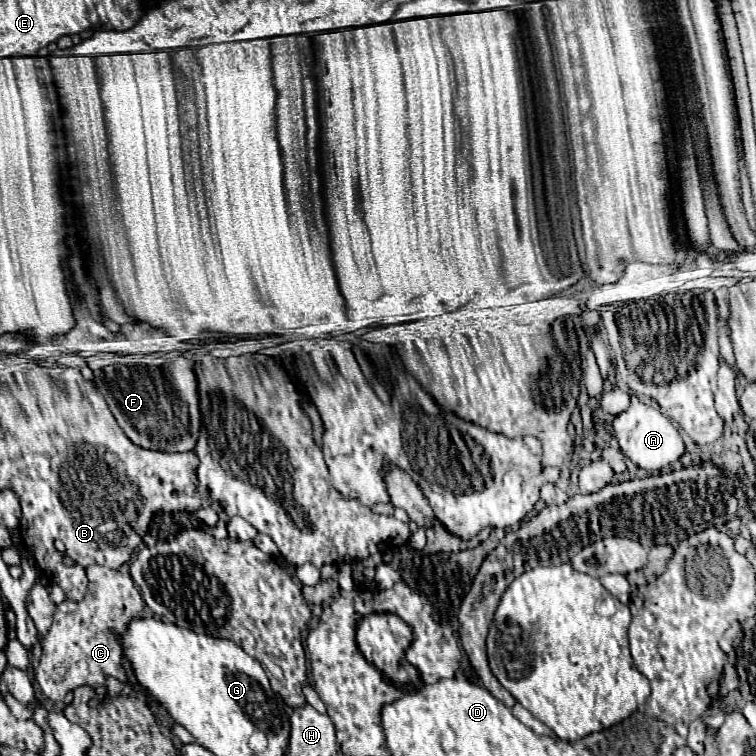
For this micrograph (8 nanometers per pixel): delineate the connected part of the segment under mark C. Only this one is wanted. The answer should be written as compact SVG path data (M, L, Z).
M88 566L86 568L88 574L88 592L86 598L82 602L72 602L66 600L62 604L56 606L56 614L54 614L54 622L48 630L46 636L42 636L42 658L40 658L40 666L36 670L36 682L40 684L42 692L52 700L52 702L62 702L64 696L78 688L78 686L92 686L96 696L96 702L102 702L108 696L108 686L106 680L112 676L116 680L120 680L122 684L128 682L128 672L122 664L122 634L130 622L130 618L138 616L142 612L142 598L140 592L136 590L132 578L128 574L122 574L118 570L110 570L104 566Z

